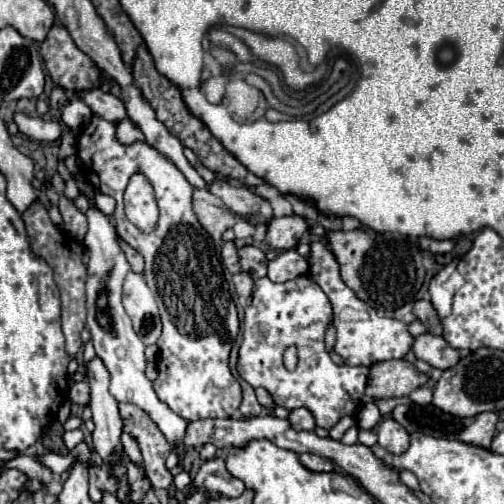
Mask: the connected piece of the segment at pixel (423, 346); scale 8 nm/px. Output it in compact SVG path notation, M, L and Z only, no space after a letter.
M429 332L415 338L413 352L417 358L421 358L427 364L431 364L433 368L441 368L441 370L447 370L447 368L455 366L455 362L459 362L459 350L449 346L443 336L433 336Z

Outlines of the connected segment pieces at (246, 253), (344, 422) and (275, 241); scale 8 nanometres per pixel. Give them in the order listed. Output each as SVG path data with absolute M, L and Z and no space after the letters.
M255 246L239 248L239 262L241 262L241 268L247 270L247 274L251 274L251 278L259 280L267 276L267 258L263 250Z
M351 416L341 418L341 420L339 420L331 430L329 430L329 436L331 436L331 438L335 438L335 440L341 440L341 436L343 436L351 426L355 426L355 420L353 420Z
M291 214L273 218L267 226L265 242L277 250L291 250L299 244L299 238L309 232L309 222L303 216Z

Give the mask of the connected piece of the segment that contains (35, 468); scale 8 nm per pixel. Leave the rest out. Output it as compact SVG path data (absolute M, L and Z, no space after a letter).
M17 456L17 458L9 460L9 462L5 462L5 468L15 468L15 470L25 472L29 478L39 480L43 484L43 488L49 490L51 494L59 494L61 492L61 484L53 478L53 474L41 462L37 462L31 456Z

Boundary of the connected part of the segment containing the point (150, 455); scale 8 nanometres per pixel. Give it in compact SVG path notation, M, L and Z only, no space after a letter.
M119 402L119 410L125 422L125 430L139 442L145 462L143 466L151 478L153 488L169 488L173 484L173 476L165 470L165 458L169 456L171 446L167 446L167 440L163 434L159 434L155 422L143 410L139 410L139 406Z

